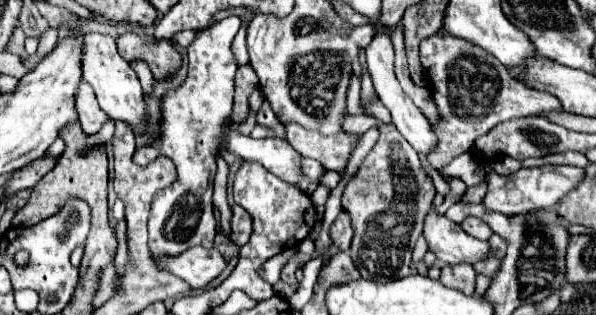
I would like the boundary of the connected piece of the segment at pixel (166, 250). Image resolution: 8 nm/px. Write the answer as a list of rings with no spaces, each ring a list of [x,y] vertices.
[[[225,18],[219,24],[213,24],[211,28],[199,32],[197,40],[193,40],[187,48],[189,52],[189,76],[183,82],[183,86],[179,90],[175,90],[173,94],[167,94],[163,98],[163,122],[161,122],[161,133],[157,138],[151,138],[151,144],[135,150],[133,162],[140,166],[146,166],[151,163],[159,154],[167,156],[173,160],[175,168],[177,168],[177,180],[155,194],[153,198],[153,206],[151,206],[151,216],[149,216],[149,250],[153,254],[153,258],[163,258],[163,256],[177,256],[181,252],[185,252],[191,246],[203,246],[203,248],[211,248],[213,246],[213,238],[215,238],[215,216],[213,216],[213,176],[217,170],[215,164],[215,152],[221,150],[221,146],[227,146],[229,152],[237,154],[237,156],[263,156],[265,162],[273,164],[277,158],[277,166],[279,166],[279,158],[281,158],[281,148],[277,154],[277,148],[251,148],[251,138],[241,136],[239,132],[227,128],[227,120],[231,116],[231,108],[233,108],[233,92],[235,92],[235,72],[237,72],[237,60],[231,52],[231,42],[235,38],[235,34],[241,28],[241,20],[239,18]]]

